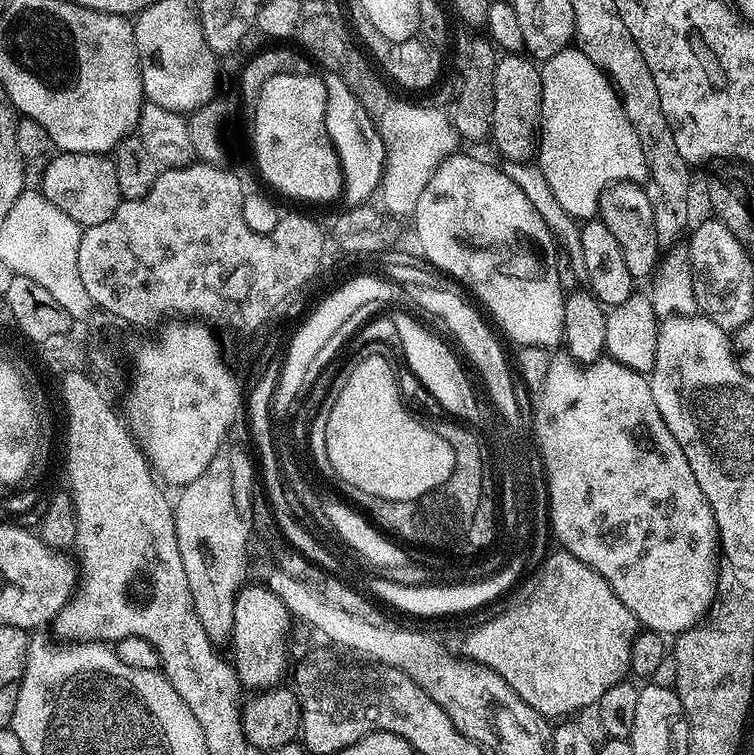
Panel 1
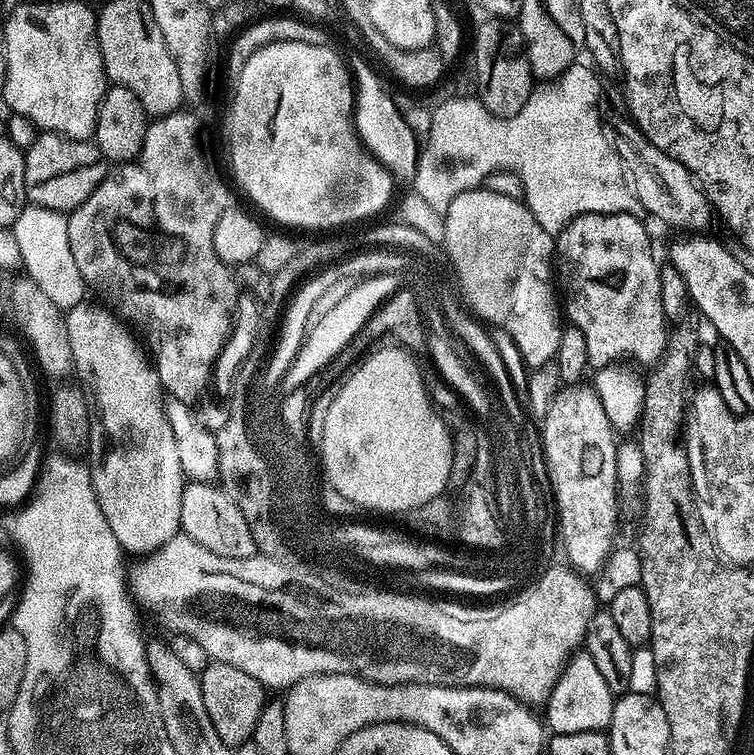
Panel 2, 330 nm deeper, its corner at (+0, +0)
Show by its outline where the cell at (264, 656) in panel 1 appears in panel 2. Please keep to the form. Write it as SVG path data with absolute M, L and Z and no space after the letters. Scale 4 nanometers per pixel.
M188 482L185 483L181 496L180 526L183 535L194 538L194 542L222 558L246 558L257 555L250 526L244 517L245 512L238 510L236 501L228 497L227 491L221 490L212 482Z

